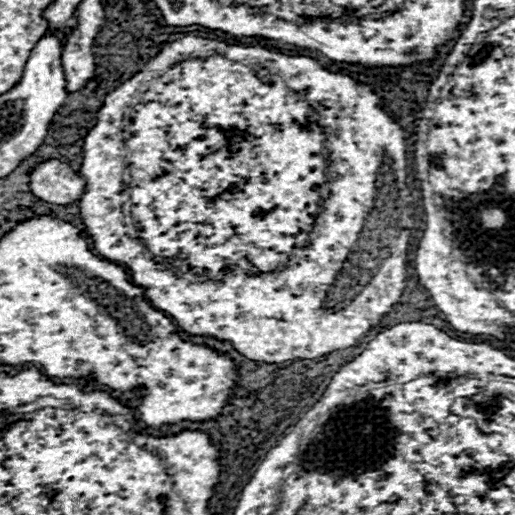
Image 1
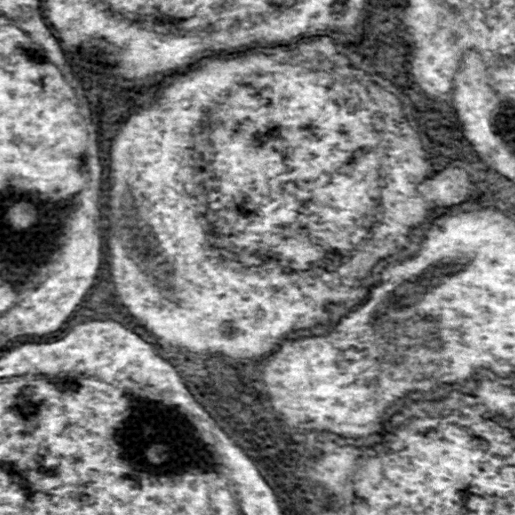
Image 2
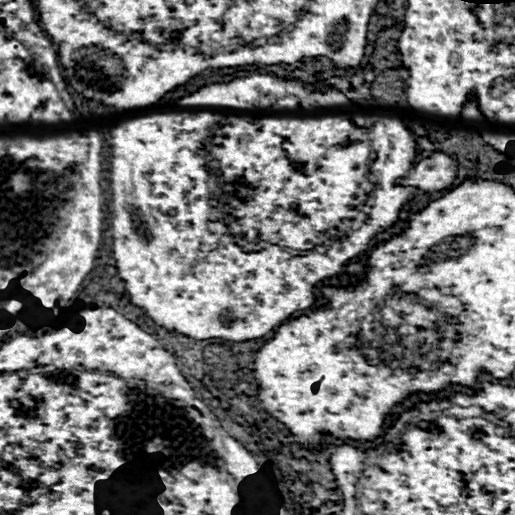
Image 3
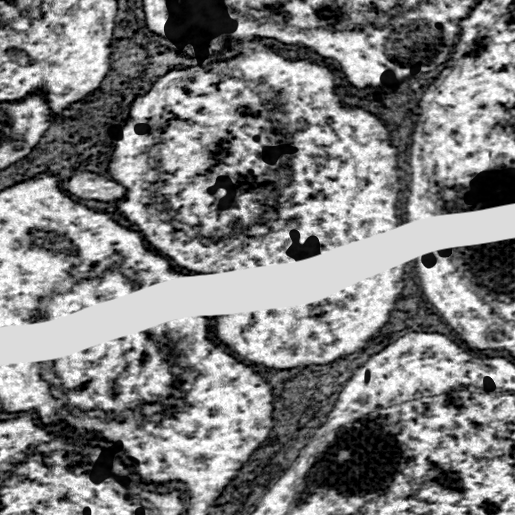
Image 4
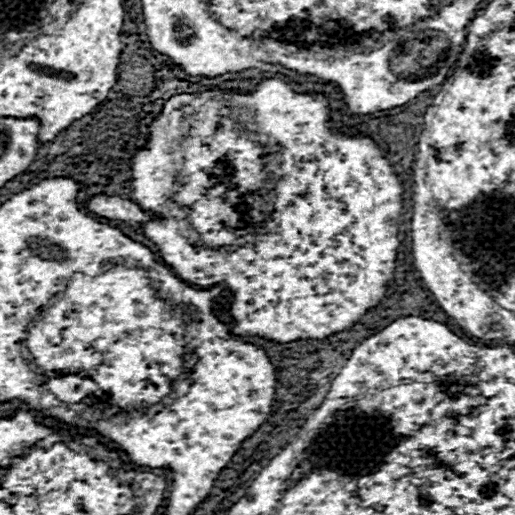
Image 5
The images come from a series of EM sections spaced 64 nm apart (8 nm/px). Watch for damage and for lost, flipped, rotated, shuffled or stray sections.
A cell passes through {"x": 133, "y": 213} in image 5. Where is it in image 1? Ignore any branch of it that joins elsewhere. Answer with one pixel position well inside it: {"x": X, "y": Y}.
{"x": 53, "y": 182}

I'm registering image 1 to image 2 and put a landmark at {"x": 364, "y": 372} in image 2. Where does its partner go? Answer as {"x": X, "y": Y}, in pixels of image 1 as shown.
{"x": 150, "y": 372}

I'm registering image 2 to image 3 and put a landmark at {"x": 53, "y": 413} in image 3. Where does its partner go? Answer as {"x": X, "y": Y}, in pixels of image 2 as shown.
{"x": 53, "y": 419}

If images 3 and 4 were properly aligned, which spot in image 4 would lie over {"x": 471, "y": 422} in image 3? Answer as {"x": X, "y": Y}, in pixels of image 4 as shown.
{"x": 48, "y": 448}

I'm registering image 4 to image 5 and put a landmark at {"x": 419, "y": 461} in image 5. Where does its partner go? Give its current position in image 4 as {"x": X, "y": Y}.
{"x": 423, "y": 478}

